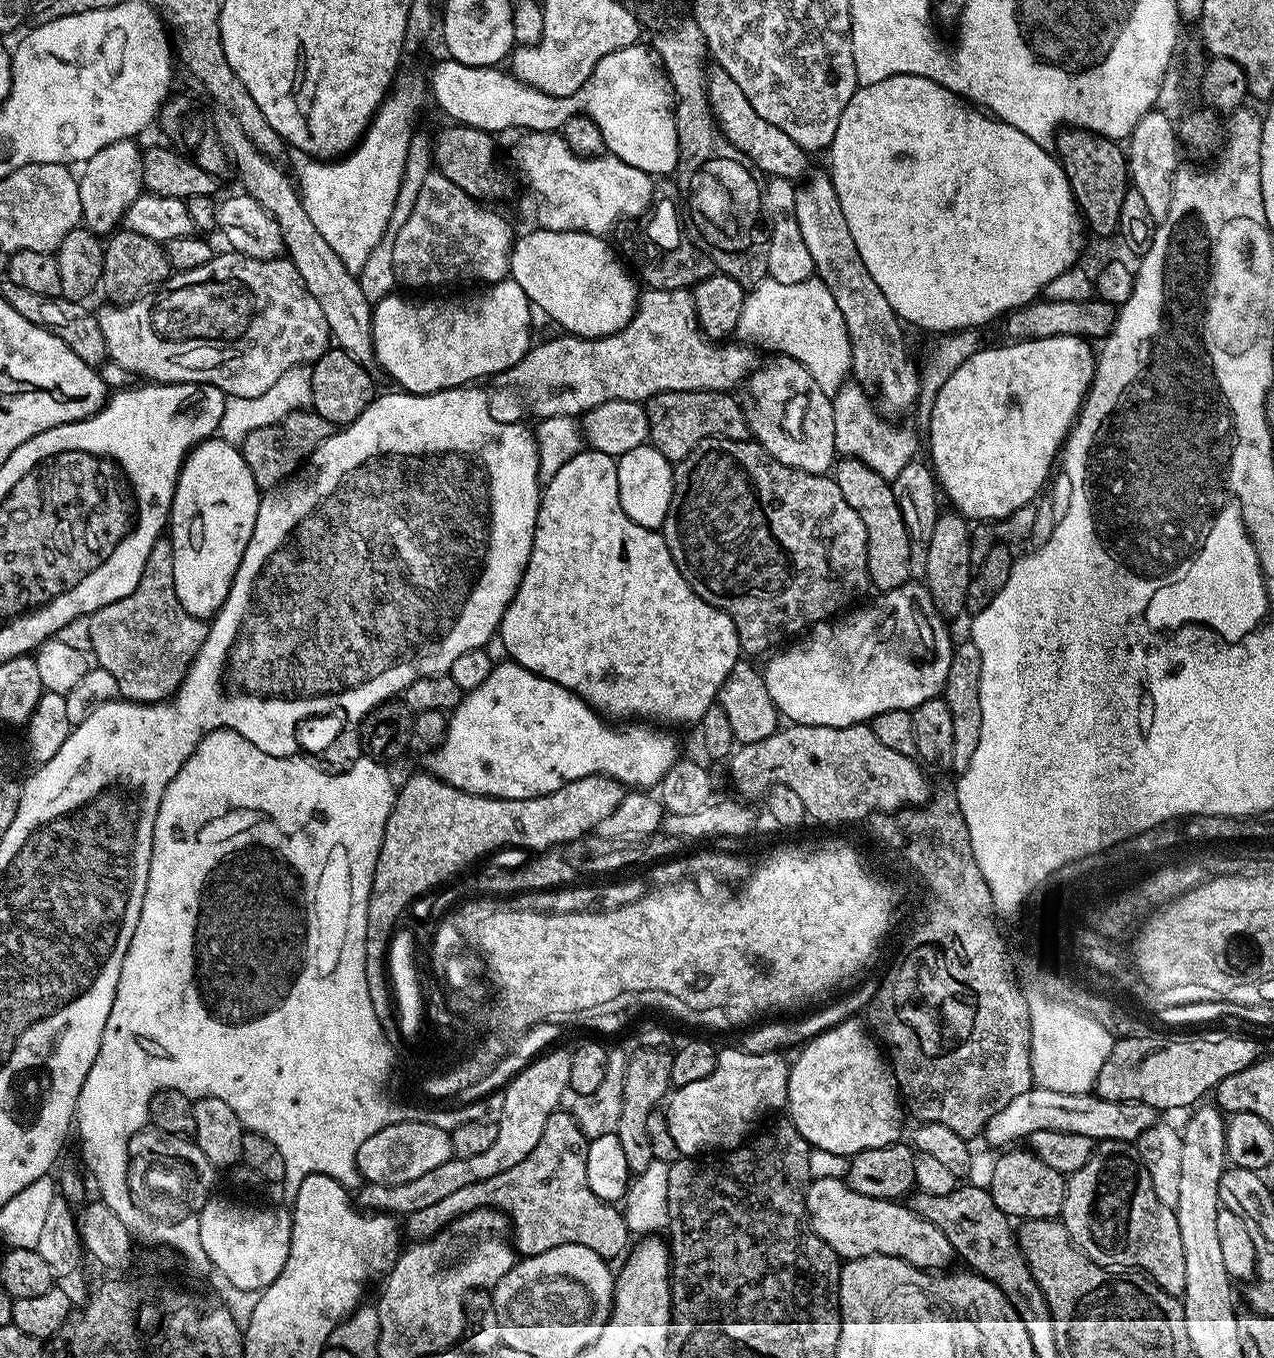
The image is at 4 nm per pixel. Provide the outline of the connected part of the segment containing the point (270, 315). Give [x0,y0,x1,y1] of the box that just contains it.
[98,250,330,398]

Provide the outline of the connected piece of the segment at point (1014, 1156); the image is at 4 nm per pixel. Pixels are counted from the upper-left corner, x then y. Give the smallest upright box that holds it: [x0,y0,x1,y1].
[990,1150,1066,1221]

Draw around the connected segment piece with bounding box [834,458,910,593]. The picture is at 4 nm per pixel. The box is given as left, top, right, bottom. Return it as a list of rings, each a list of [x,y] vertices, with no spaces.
[[[851,458],[837,459],[834,465],[834,479],[838,482],[838,490],[842,490],[842,498],[854,506],[858,518],[866,526],[868,539],[868,578],[873,589],[881,593],[894,590],[910,580],[910,538],[906,526],[902,522],[902,510],[898,510],[898,502],[894,498],[892,485],[882,474],[874,474],[870,466],[861,460]]]

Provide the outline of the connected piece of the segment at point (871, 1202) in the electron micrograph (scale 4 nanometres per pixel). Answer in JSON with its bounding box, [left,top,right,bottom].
[808,1179,954,1270]

